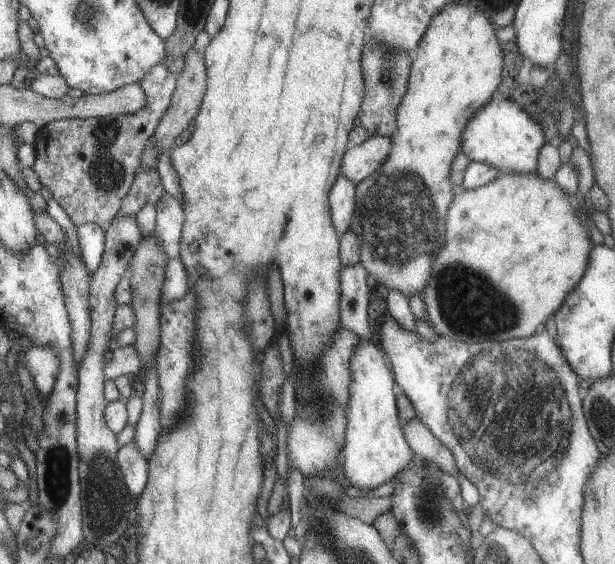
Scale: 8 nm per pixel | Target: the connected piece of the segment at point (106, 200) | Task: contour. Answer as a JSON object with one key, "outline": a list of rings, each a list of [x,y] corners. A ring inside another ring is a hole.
{"outline":[[[161,63],[151,66],[138,80],[138,85],[145,94],[145,103],[136,113],[84,119],[69,117],[51,121],[37,129],[33,142],[36,157],[30,168],[35,172],[40,186],[50,191],[50,196],[66,212],[76,228],[85,223],[95,223],[105,230],[116,219],[124,196],[131,190],[137,167],[140,167],[140,156],[145,143],[151,138],[170,106],[172,92],[176,87],[176,76],[176,73],[169,72]]]}

